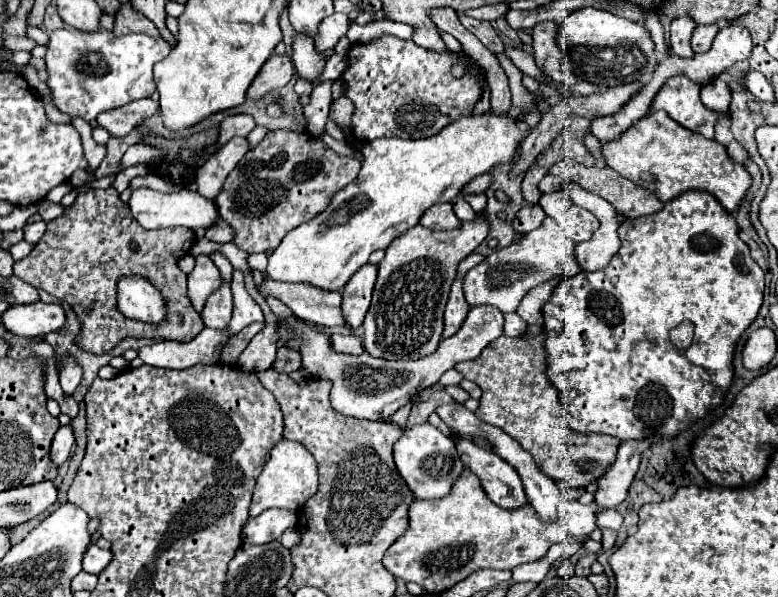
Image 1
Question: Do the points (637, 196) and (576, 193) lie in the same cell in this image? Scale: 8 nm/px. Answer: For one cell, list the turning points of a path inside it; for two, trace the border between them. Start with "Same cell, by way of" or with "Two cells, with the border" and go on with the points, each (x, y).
Two cells, with the border (565, 184), (577, 183), (582, 189), (599, 195), (619, 215)

